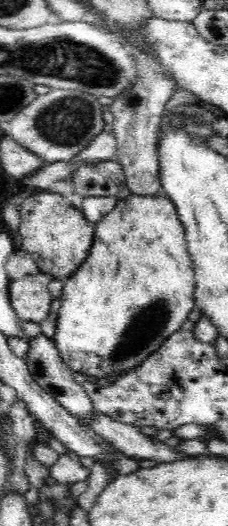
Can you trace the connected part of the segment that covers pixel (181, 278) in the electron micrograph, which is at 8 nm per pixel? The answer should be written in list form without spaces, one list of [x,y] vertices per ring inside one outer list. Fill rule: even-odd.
[[[164,193],[157,195],[157,197],[154,195],[132,194],[127,199],[118,200],[115,209],[111,213],[107,213],[96,224],[94,235],[95,243],[93,243],[91,253],[85,257],[85,261],[79,266],[79,269],[68,277],[64,285],[58,307],[54,342],[58,347],[62,361],[72,372],[83,373],[90,380],[100,380],[103,382],[106,377],[111,377],[111,375],[118,377],[121,373],[142,365],[147,360],[149,354],[155,353],[167,341],[170,335],[177,333],[183,327],[183,323],[188,320],[189,313],[195,307],[194,291],[196,279],[194,276],[193,260],[188,252],[188,245],[184,236],[185,227],[179,220],[175,204]]]

